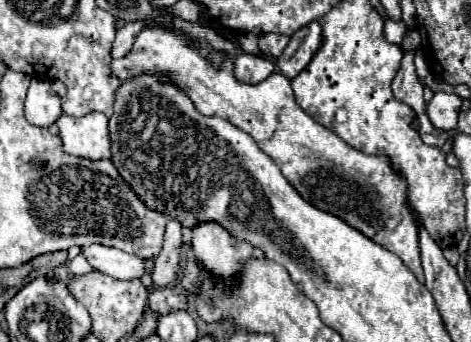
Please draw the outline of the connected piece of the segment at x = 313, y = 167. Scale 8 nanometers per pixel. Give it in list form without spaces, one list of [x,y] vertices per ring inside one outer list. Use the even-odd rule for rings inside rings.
[[[173,17],[171,23],[145,27],[137,35],[133,49],[125,57],[113,59],[111,71],[123,81],[139,75],[167,75],[169,83],[181,87],[181,91],[189,95],[201,115],[217,115],[251,135],[257,147],[277,163],[285,179],[289,179],[293,189],[305,201],[321,211],[337,215],[367,239],[373,239],[387,251],[395,253],[405,267],[413,271],[417,281],[423,283],[419,227],[407,203],[407,185],[401,171],[393,167],[387,155],[367,155],[353,149],[335,131],[309,117],[295,103],[291,83],[281,73],[271,73],[257,85],[241,83],[233,75],[233,59],[237,55],[239,51],[235,45],[219,37],[211,27]],[[201,39],[211,47],[217,47],[217,51],[225,51],[225,63],[221,63],[221,67],[215,69],[213,63],[197,51]]]

